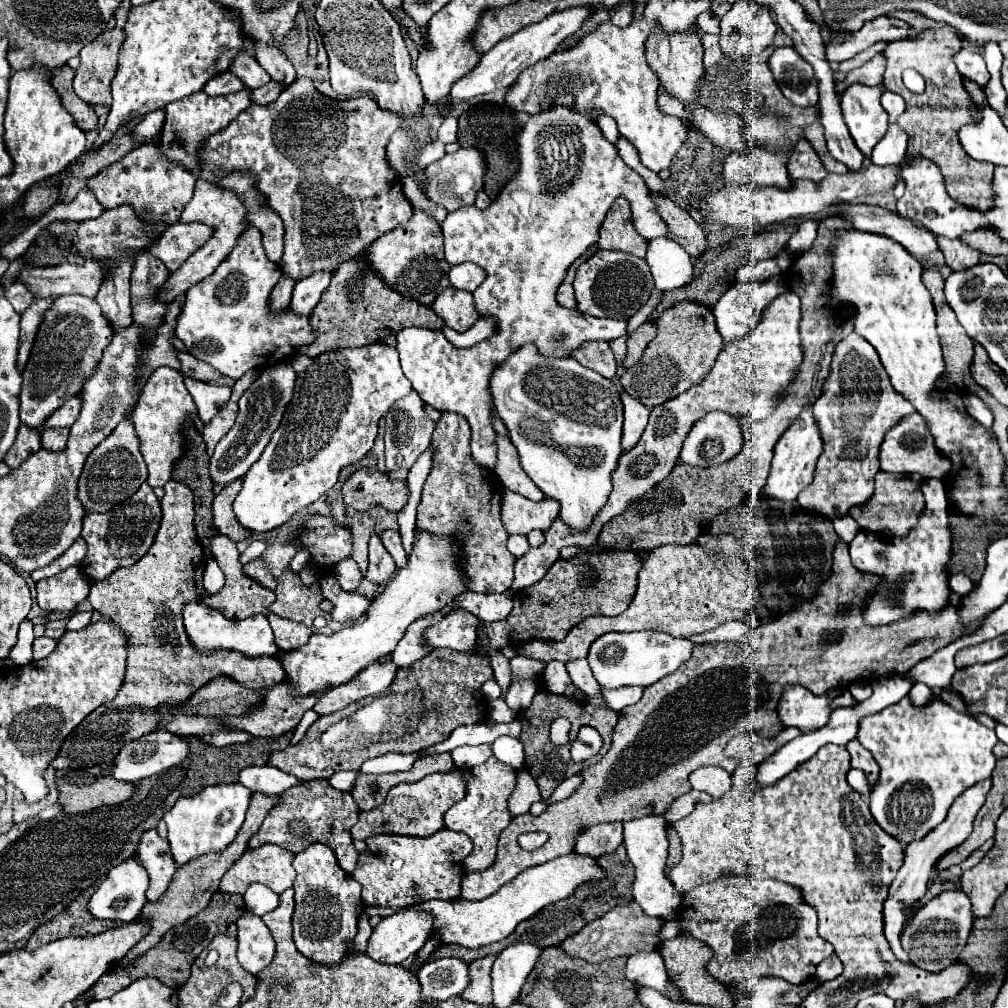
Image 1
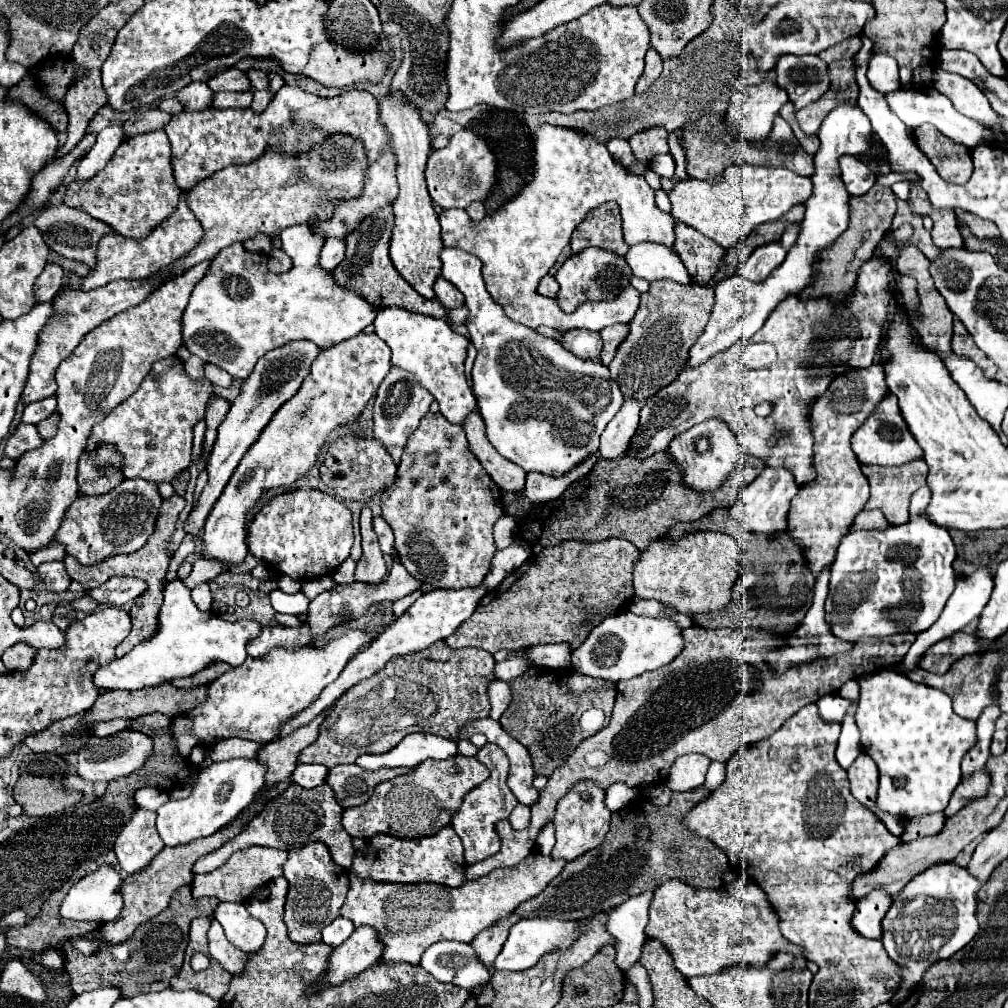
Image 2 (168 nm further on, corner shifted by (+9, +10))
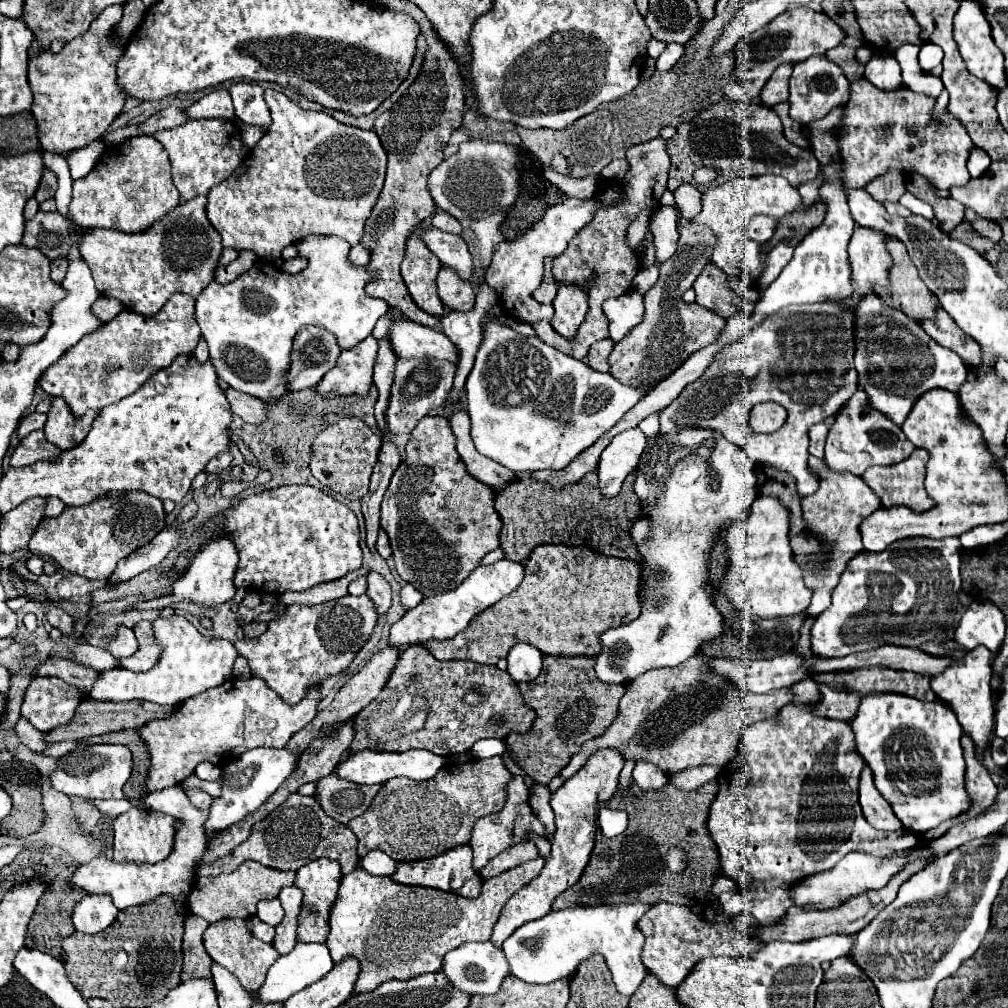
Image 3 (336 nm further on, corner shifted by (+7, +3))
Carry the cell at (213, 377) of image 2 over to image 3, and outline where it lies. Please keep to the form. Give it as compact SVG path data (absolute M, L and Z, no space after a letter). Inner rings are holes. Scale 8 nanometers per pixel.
M227 389L225 395L227 395L227 401L231 403L233 413L239 415L245 423L259 425L259 423L263 423L267 419L269 409L265 407L263 401L251 397L251 395L245 395L241 391L235 391L235 389Z

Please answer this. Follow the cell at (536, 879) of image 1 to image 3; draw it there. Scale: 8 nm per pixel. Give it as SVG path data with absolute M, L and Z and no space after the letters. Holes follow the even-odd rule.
M537 857L487 879L477 899L467 899L429 887L401 885L389 877L371 875L357 867L353 873L343 877L339 895L331 907L331 933L327 947L333 963L339 965L347 957L359 961L361 971L353 993L375 991L381 983L391 979L409 981L423 973L441 971L443 955L447 951L465 941L487 941L491 937L501 907L511 895L517 893L517 889L537 877L543 865L545 861Z

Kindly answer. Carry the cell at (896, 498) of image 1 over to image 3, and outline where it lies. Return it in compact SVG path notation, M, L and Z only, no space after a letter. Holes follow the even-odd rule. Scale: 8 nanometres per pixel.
M915 449L901 463L887 465L887 467L879 467L879 465L869 467L861 477L881 497L881 503L885 507L889 507L889 505L907 505L913 511L927 511L931 507L935 507L935 501L925 491L925 465L927 465L927 461L929 461L929 453L925 449Z

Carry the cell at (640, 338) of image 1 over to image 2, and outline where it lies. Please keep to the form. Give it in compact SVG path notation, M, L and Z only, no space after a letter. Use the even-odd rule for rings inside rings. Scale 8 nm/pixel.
M615 324L615 326L607 326L601 330L601 338L603 338L601 362L605 366L609 366L609 362L615 358L615 352L619 344L627 338L627 332L629 332L629 324Z

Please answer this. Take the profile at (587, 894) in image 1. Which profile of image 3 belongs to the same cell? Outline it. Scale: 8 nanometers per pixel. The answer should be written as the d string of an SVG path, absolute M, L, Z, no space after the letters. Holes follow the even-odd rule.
M631 781L627 793L617 789L605 807L627 811L627 831L613 839L603 837L601 831L595 833L595 847L581 879L555 899L553 911L571 905L597 903L655 905L669 901L687 907L705 905L709 901L711 885L719 875L717 847L713 845L711 835L707 835L707 815L715 795L717 781L707 781L701 789L695 791L681 791L671 783L665 783L655 791L643 791L635 785L635 781ZM671 847L683 849L687 857L687 869L681 873L673 873L667 867L667 851Z

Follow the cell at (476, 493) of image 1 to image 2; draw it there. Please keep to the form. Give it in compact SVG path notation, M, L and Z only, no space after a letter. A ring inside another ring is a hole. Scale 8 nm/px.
M441 412L427 414L421 418L419 428L411 434L401 464L397 468L397 480L391 490L381 496L383 518L395 532L395 550L407 570L433 588L473 588L481 586L491 570L493 556L497 552L493 540L493 524L503 516L501 490L495 486L491 476L479 464L475 454L469 450L463 426L455 426L443 418Z

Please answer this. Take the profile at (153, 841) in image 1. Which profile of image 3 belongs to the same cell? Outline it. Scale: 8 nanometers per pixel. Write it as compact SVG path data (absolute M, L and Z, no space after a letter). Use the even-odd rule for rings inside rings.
M129 809L127 813L119 815L113 823L115 831L115 845L113 845L113 859L115 861L137 861L137 863L157 863L163 861L173 847L175 839L175 819L171 815L151 811L151 809Z

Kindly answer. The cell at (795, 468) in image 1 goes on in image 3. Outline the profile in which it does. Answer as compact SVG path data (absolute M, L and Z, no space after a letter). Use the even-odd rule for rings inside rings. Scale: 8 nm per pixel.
M757 497L745 521L725 531L729 555L727 575L721 591L745 615L789 617L803 613L811 601L811 589L803 581L803 571L795 565L789 547L789 511L773 497Z

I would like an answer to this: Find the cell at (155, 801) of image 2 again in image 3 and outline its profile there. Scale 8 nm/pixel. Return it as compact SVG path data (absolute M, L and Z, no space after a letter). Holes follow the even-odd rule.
M127 799L93 800L92 802L103 814L113 820L134 807Z

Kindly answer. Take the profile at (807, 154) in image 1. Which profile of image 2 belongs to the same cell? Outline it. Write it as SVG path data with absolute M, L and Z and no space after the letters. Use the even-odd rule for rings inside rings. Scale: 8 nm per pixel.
M707 116L695 122L693 126L683 128L683 138L685 138L685 148L687 148L687 174L689 178L707 178L721 174L727 166L733 164L753 164L753 166L785 166L795 170L797 174L811 176L815 170L813 156L809 156L797 142L791 126L777 116L773 130L769 138L763 144L749 144L741 138L735 138L729 134L725 128L725 118L723 116Z

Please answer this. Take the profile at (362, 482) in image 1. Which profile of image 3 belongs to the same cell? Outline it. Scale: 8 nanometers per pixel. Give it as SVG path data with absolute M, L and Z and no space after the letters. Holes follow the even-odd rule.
M345 417L335 425L323 429L311 443L311 475L331 491L347 497L361 499L369 489L371 469L377 463L377 453L381 447L381 437L375 435L365 421L357 417Z

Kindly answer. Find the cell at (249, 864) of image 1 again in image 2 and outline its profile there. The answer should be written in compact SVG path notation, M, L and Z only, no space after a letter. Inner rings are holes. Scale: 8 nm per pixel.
M249 846L245 850L237 850L221 868L207 872L207 874L195 874L193 878L193 896L217 896L221 902L245 902L251 896L251 890L255 886L265 886L273 878L283 876L283 864L287 860L285 850L277 848L265 848L265 846Z

